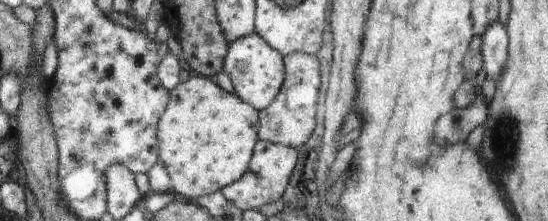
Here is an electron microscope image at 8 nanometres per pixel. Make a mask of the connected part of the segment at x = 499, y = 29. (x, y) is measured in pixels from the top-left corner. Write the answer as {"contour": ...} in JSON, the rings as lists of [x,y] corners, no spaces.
{"contour":[[[500,21],[491,22],[481,34],[481,39],[484,70],[496,82],[507,59],[509,38],[506,27]]]}

